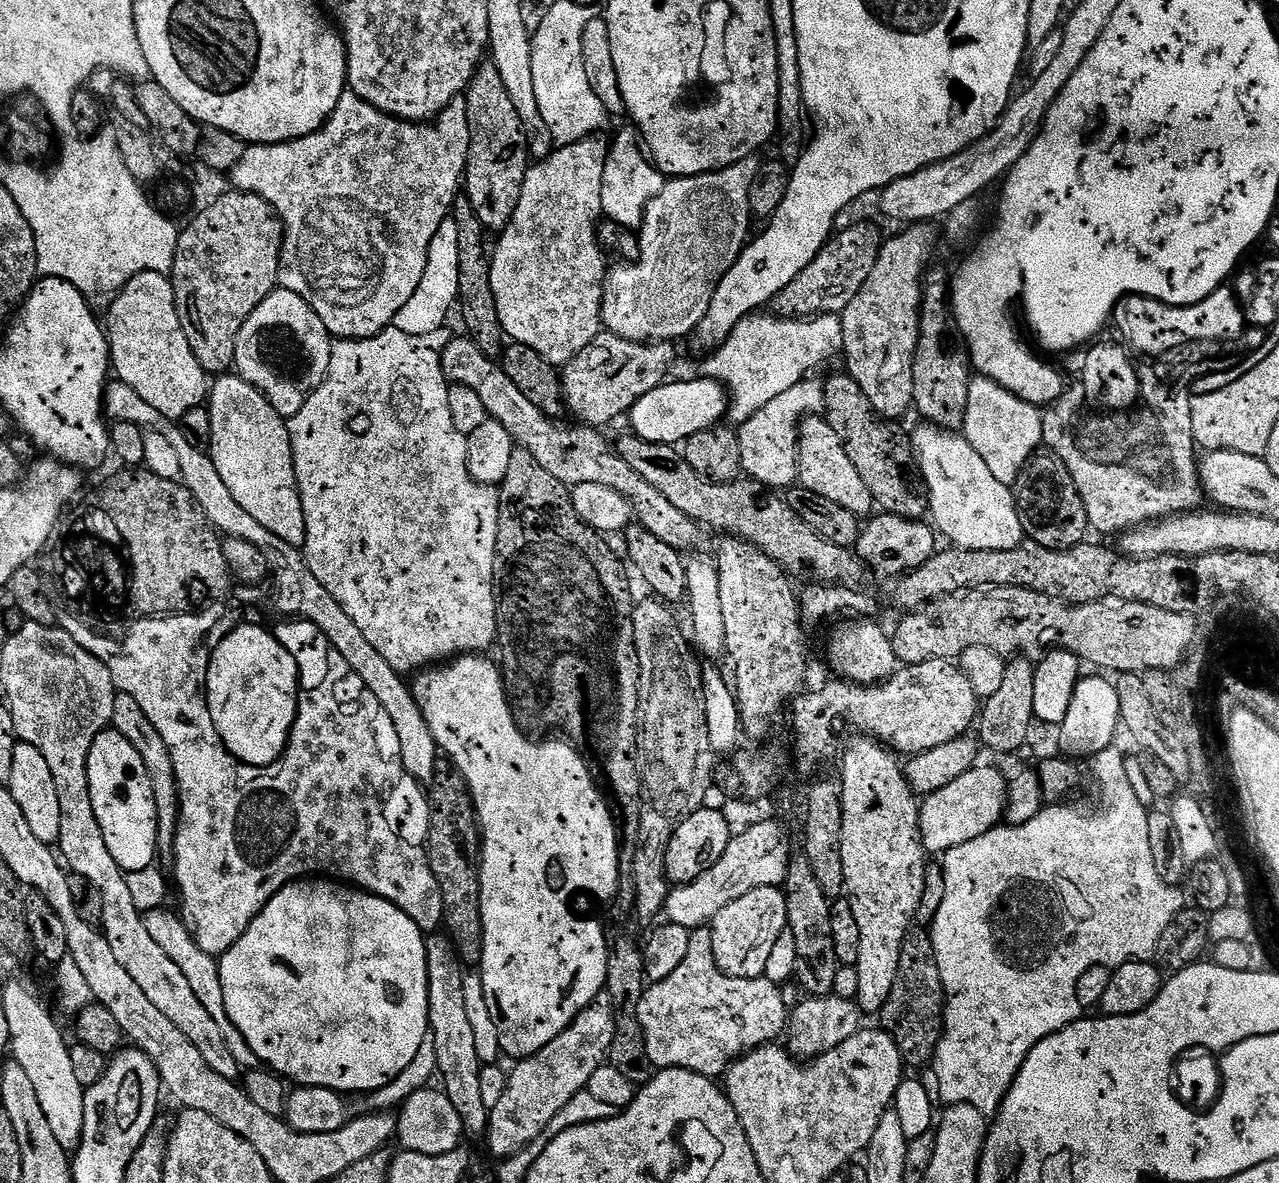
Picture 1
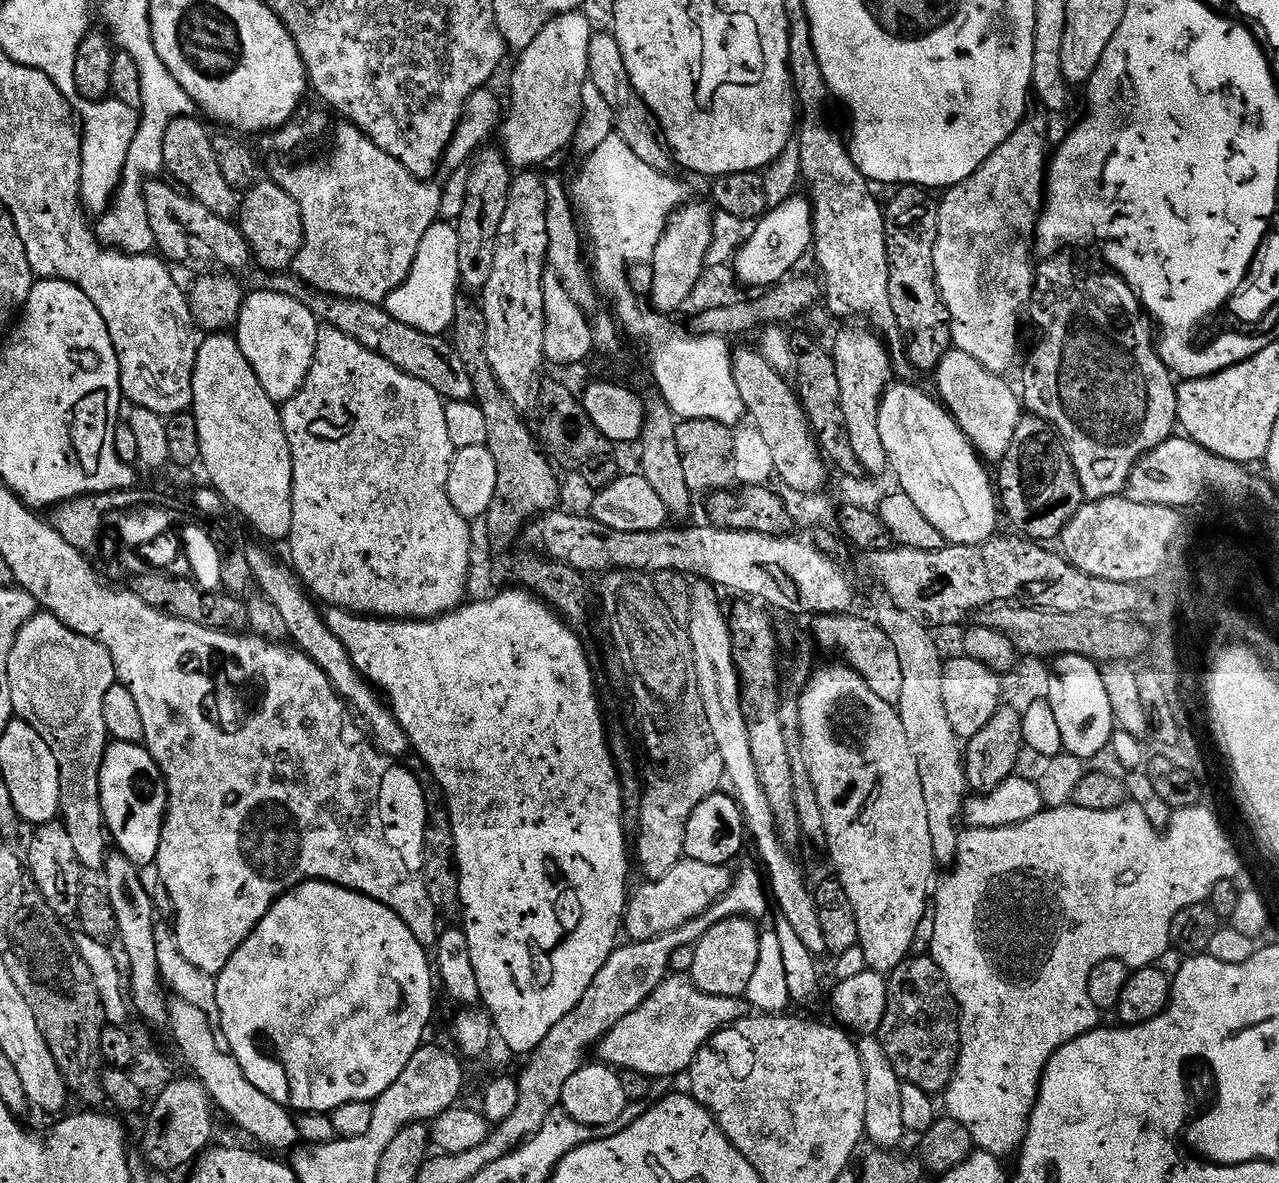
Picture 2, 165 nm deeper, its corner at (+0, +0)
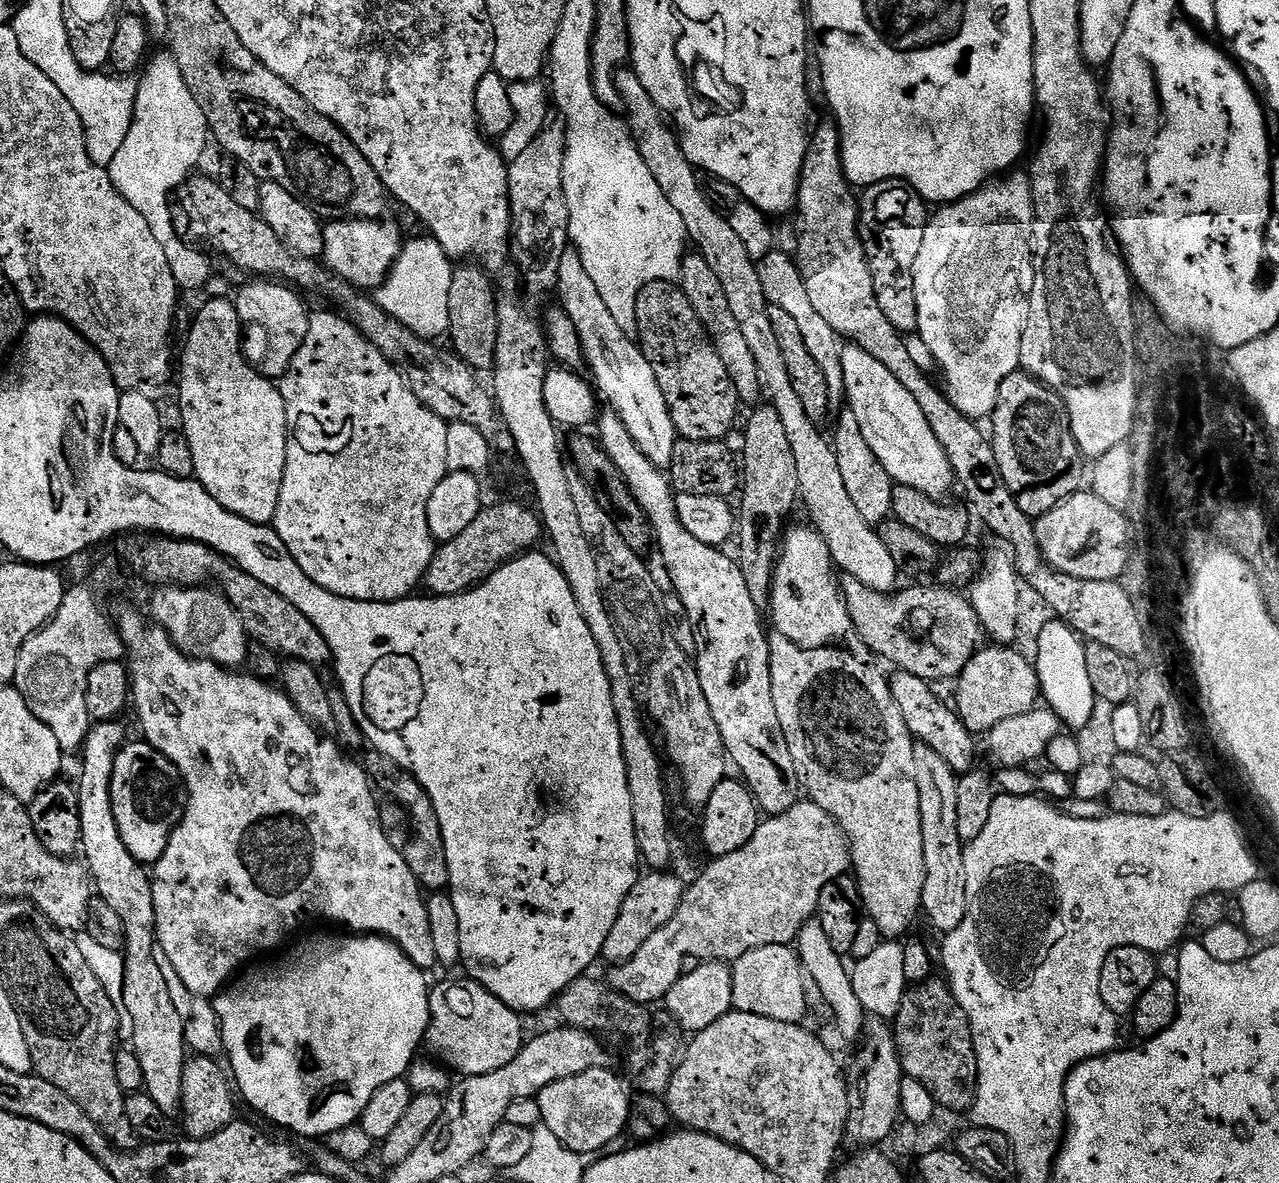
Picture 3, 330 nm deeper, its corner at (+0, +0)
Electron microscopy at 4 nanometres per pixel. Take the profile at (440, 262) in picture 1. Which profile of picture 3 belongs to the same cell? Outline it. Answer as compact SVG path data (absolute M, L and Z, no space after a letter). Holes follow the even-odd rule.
M421 234L417 240L403 245L400 259L387 280L375 289L374 298L390 318L398 318L402 326L414 330L424 340L435 341L444 336L450 326L450 282L453 261L431 236Z

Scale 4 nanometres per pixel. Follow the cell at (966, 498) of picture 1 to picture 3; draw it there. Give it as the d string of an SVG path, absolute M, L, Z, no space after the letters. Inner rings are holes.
M857 344L843 345L842 374L847 411L852 412L854 418L858 418L862 435L865 436L870 450L874 450L878 462L886 466L886 474L890 474L896 484L914 486L914 490L922 490L922 494L930 498L944 500L947 492L954 488L952 467L946 458L946 450L942 450L938 438L934 438L934 430L930 430L930 422L926 422L926 414L922 414L922 409L907 392L906 386L902 386L902 382L898 382L898 378L894 378L894 374L890 374L890 370L886 370L886 366L878 362L878 358L870 358L870 354L866 354L866 350L862 350Z

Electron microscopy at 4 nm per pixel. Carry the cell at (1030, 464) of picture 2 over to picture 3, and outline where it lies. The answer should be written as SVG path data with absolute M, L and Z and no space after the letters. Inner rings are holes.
M1023 370L1010 374L1010 378L1002 382L1002 390L998 390L998 402L992 411L990 423L990 439L998 461L999 473L1002 474L1010 494L1015 496L1016 505L1018 510L1022 510L1022 514L1033 518L1045 516L1047 512L1054 510L1054 506L1081 491L1083 484L1080 483L1083 480L1085 483L1086 480L1086 462L1073 436L1069 412L1056 392L1051 392L1043 382L1035 380Z

